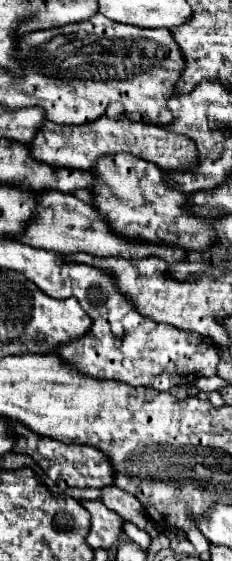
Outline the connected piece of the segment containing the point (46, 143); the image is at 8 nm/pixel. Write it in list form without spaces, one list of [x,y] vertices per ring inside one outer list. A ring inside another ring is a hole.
[[[110,113],[84,125],[58,125],[44,121],[34,139],[28,143],[32,159],[48,163],[54,167],[74,167],[88,171],[96,159],[106,153],[130,153],[142,157],[144,161],[156,163],[162,169],[172,167],[192,167],[196,165],[196,145],[184,135],[176,135],[164,127],[152,123],[134,123],[122,115],[110,117]]]

